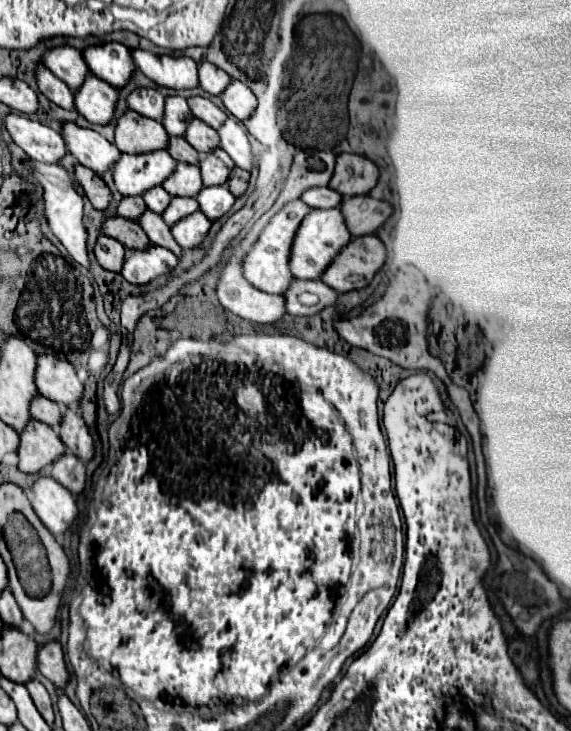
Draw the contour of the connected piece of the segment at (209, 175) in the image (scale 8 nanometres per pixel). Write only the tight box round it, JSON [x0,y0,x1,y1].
[200,150,236,186]

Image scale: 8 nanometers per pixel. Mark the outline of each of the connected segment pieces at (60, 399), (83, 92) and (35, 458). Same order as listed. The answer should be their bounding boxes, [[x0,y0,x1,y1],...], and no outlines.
[[36,356,84,408],[76,76,118,124],[18,420,66,474]]

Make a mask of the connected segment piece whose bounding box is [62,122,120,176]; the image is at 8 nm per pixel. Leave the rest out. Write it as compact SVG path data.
M68 122L62 130L64 142L68 144L68 152L86 168L94 170L98 176L112 170L120 160L120 150L114 142L108 142L98 132L88 128L78 128Z

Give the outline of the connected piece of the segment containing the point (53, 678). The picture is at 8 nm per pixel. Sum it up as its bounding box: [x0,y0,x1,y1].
[38,642,70,690]

